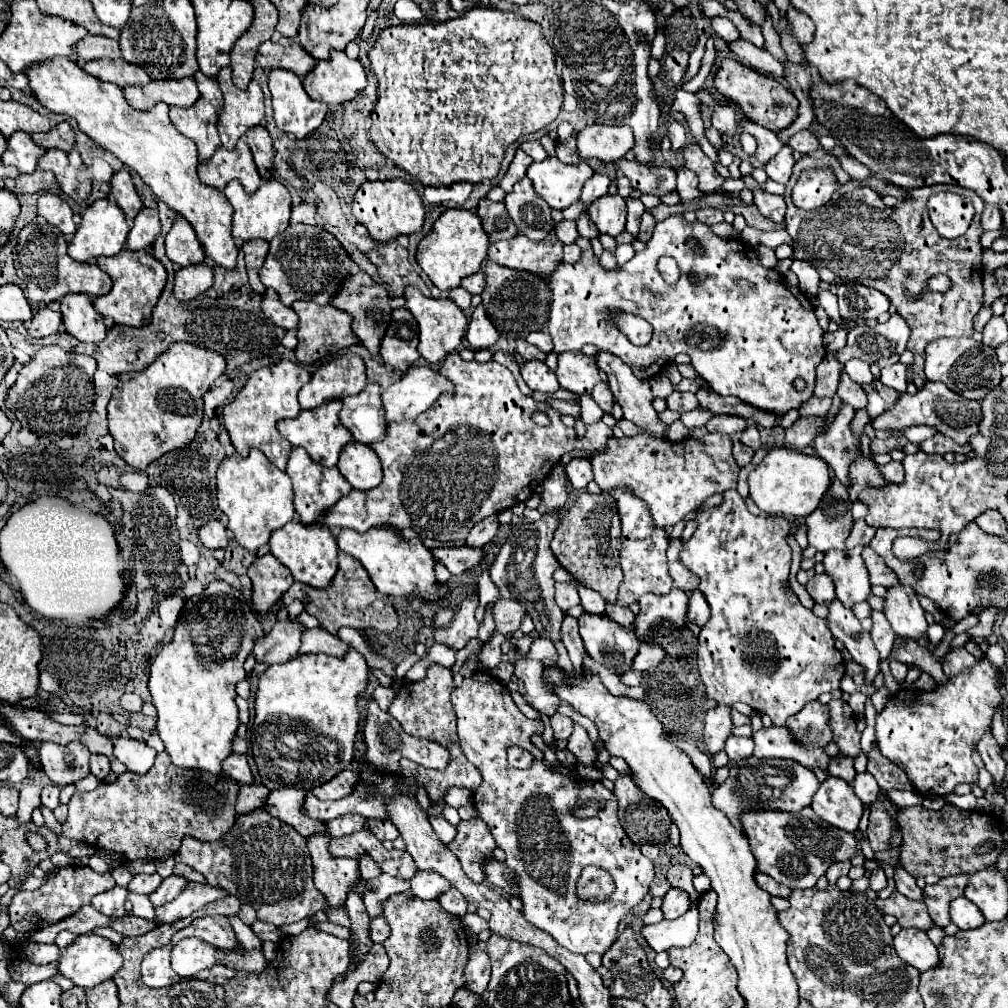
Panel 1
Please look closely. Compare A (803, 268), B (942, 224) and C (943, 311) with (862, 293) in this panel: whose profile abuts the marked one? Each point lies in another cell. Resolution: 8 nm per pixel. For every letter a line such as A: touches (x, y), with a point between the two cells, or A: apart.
A: apart
B: apart
C: touches (868, 287)

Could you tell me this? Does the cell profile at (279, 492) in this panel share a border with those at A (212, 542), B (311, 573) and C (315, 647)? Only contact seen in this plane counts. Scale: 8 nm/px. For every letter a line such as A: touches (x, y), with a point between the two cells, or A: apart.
A: touches (227, 529)
B: touches (280, 528)
C: apart

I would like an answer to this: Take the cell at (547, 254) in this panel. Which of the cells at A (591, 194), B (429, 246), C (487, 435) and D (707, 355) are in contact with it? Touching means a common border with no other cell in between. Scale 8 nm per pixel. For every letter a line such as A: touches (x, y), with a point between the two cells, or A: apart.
A: apart
B: touches (487, 250)
C: apart
D: touches (555, 270)

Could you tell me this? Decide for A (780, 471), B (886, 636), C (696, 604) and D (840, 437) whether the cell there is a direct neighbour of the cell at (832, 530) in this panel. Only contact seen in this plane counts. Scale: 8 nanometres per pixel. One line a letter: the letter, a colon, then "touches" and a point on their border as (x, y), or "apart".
A: touches (822, 499)
B: apart
C: apart
D: touches (840, 482)

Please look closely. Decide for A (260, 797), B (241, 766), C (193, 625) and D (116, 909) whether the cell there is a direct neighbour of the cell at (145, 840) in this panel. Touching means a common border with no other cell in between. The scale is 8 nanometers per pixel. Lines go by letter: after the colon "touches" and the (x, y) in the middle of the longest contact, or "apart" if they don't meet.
A: touches (235, 802)
B: touches (233, 779)
C: touches (191, 769)
D: apart

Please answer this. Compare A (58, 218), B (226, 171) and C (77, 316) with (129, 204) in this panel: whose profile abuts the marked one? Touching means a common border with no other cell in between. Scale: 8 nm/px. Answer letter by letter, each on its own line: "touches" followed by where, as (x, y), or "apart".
A: apart
B: apart
C: apart

